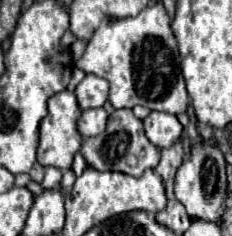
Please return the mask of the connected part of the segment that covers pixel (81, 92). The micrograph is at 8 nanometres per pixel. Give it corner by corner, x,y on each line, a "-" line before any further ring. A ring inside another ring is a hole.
87,74
75,88
75,96
79,100
81,110
103,106
107,100
107,94
109,94
109,82
95,74

